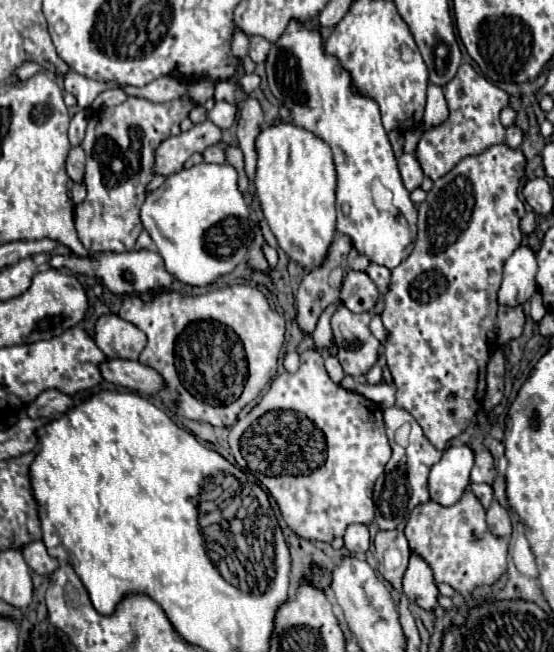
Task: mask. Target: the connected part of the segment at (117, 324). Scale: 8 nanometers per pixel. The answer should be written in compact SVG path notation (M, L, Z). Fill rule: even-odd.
M117 314L101 316L95 326L95 342L107 358L137 360L145 348L147 336Z

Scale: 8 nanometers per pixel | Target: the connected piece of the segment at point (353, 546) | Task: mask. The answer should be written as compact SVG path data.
M351 524L343 536L345 548L349 552L367 552L369 550L369 530L363 524Z

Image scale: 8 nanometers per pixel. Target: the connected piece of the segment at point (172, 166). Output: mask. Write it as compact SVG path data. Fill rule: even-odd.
M211 120L195 124L179 136L167 138L155 152L155 172L171 176L179 172L193 152L203 152L207 146L221 142L221 128Z

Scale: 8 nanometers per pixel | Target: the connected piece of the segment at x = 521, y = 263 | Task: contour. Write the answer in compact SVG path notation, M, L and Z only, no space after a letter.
M519 246L505 262L499 304L517 306L531 298L533 292L537 290L535 274L537 274L535 250L531 246Z

